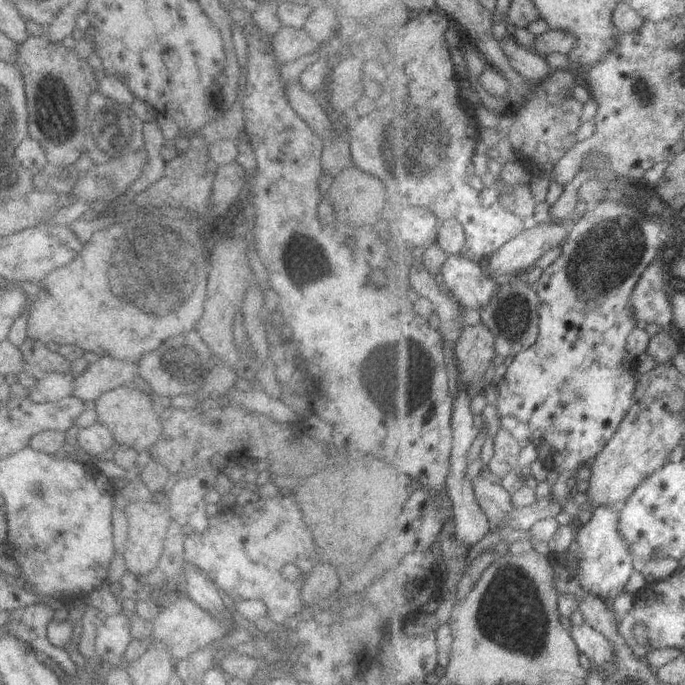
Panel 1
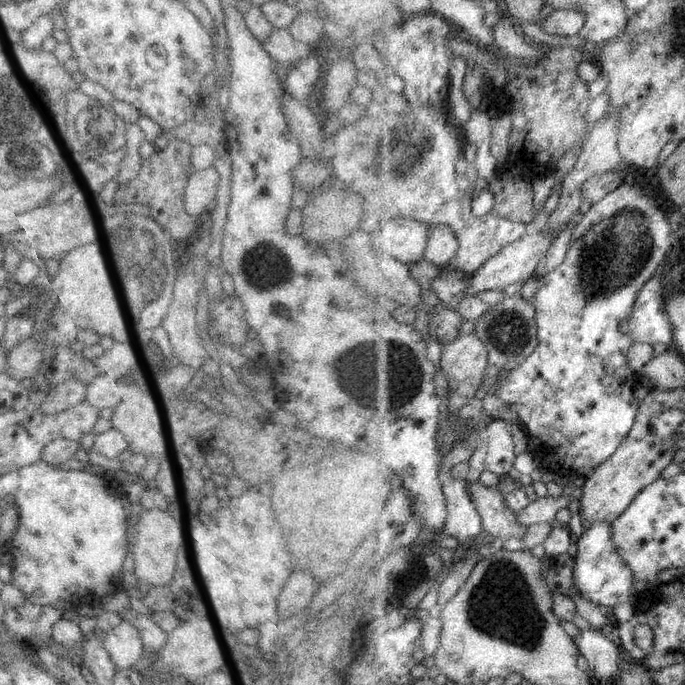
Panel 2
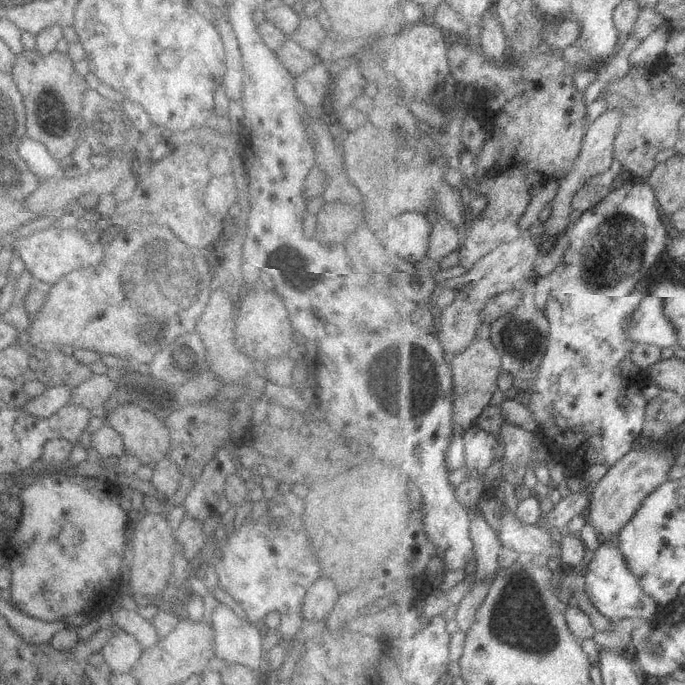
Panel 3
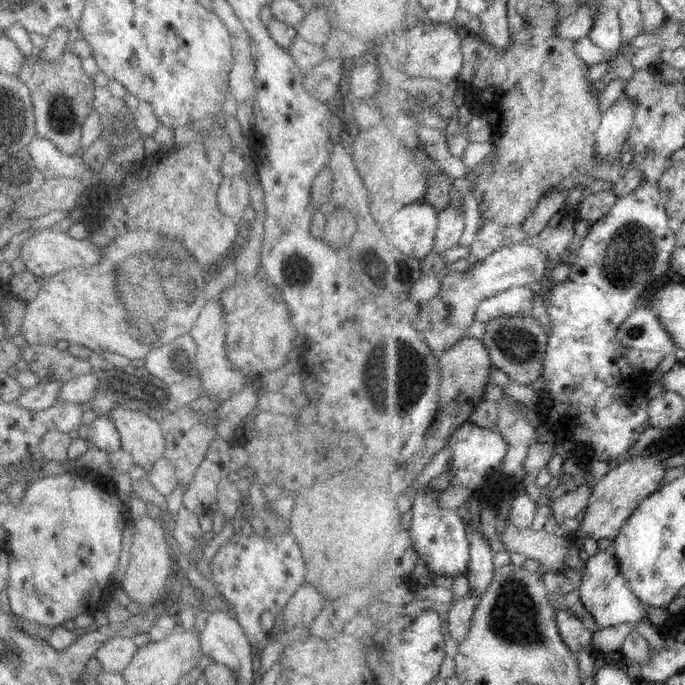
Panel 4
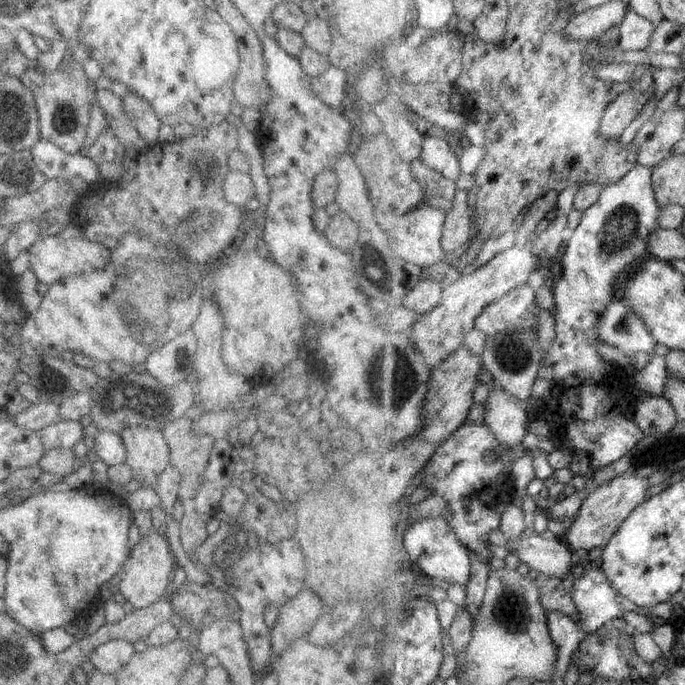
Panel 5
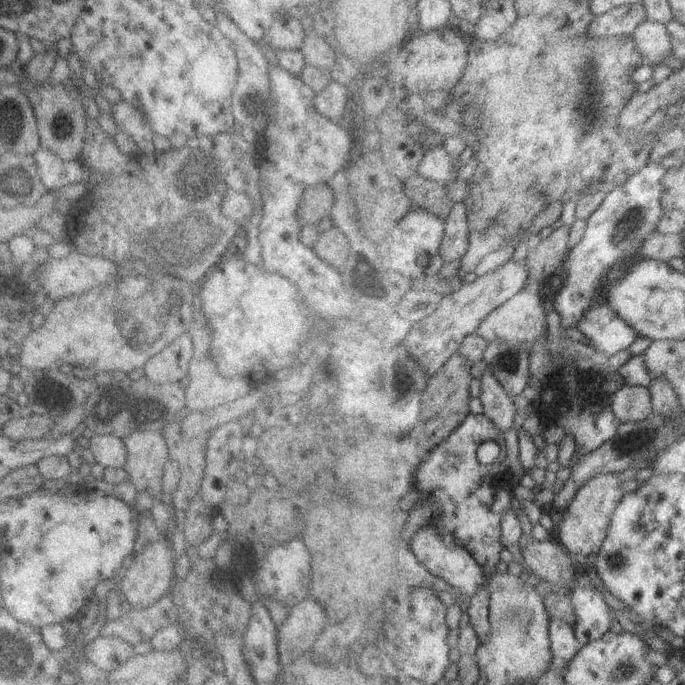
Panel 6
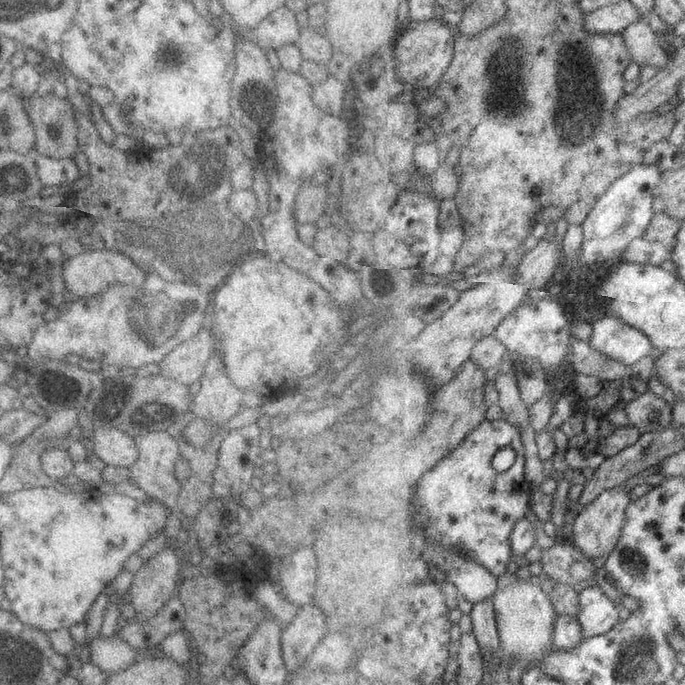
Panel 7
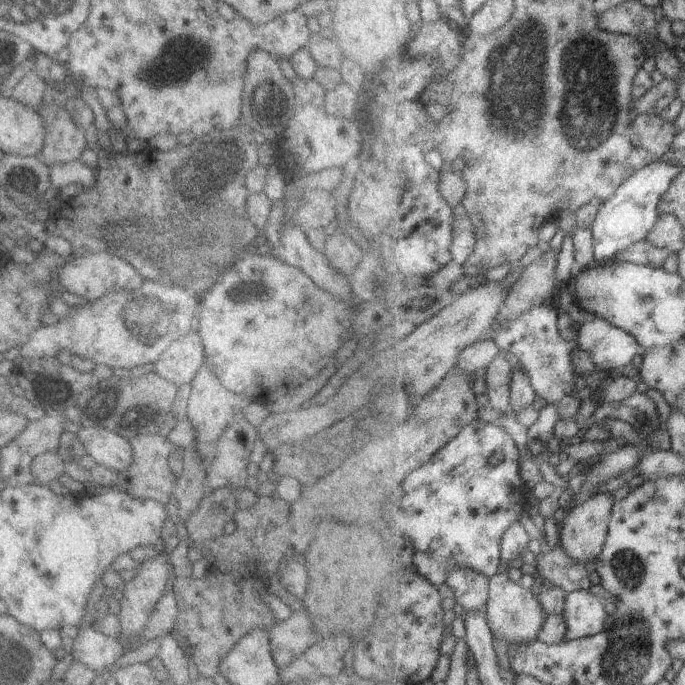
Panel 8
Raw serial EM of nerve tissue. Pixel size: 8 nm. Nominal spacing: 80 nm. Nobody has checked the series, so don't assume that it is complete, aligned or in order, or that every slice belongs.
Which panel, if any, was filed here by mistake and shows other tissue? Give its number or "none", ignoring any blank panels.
none

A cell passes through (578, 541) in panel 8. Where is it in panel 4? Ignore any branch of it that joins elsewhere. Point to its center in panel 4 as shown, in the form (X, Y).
(624, 490)

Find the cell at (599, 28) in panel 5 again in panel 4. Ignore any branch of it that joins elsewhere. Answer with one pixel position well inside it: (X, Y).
(579, 25)

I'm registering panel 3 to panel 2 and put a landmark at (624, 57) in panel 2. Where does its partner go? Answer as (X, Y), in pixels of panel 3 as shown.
(612, 69)

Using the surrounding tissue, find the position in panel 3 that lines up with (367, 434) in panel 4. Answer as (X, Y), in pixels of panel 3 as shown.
(380, 435)

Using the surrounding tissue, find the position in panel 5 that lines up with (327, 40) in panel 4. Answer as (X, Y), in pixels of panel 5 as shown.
(328, 44)

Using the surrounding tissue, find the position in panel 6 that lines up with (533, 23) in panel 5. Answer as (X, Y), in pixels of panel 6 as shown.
(540, 26)

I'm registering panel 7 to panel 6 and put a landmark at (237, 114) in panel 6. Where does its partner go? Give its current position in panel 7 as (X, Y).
(232, 108)

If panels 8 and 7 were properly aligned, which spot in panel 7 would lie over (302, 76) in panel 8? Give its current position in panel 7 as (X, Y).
(293, 75)

